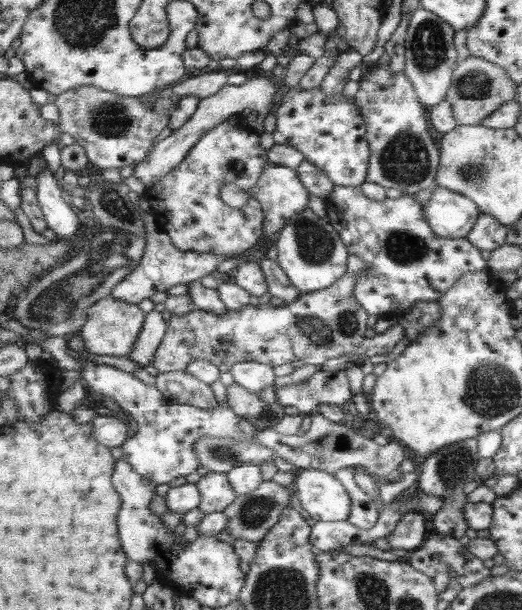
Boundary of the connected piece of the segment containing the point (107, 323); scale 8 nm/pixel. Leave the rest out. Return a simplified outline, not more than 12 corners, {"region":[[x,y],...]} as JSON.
{"region":[[111,296],[88,310],[79,334],[99,355],[129,357],[147,321]]}

